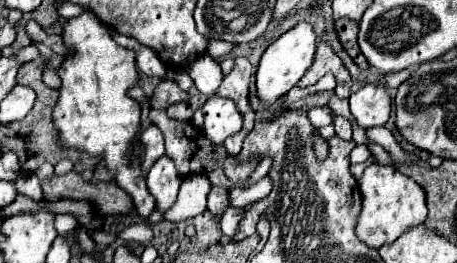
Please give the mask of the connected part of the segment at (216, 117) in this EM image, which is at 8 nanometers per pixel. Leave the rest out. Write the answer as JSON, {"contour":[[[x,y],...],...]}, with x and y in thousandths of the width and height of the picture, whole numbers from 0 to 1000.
{"contour":[[[462,365],[444,403],[444,433],[444,502],[470,548],[488,548],[497,517],[510,517],[532,487],[532,433],[519,418],[519,395],[505,373]]]}

